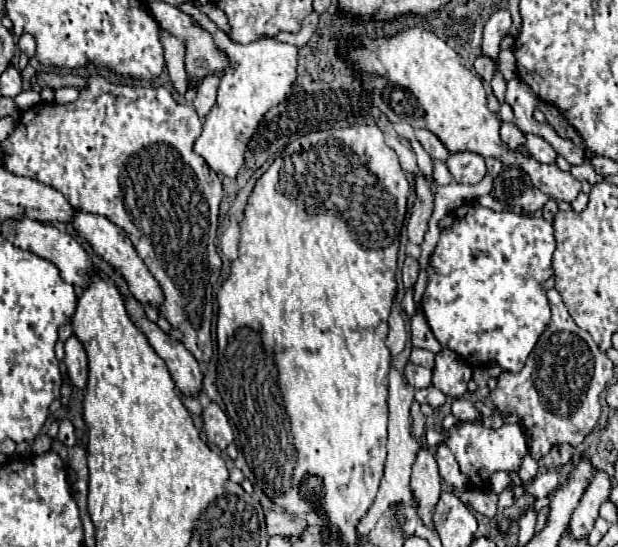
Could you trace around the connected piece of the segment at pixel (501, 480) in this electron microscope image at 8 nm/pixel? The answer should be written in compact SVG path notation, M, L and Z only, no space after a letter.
M497 472L497 474L493 474L491 490L493 490L495 494L501 494L501 492L503 492L503 490L507 490L507 488L515 488L513 480L511 480L505 472Z

